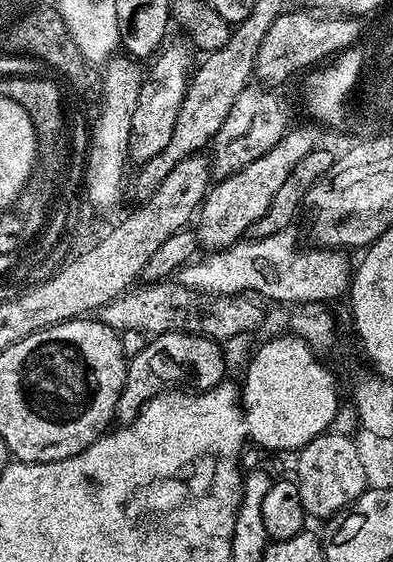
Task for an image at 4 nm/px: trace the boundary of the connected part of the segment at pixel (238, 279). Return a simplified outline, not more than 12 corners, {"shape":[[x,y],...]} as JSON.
{"shape":[[293,228],[183,265],[198,293],[330,303],[352,280],[340,249]]}

